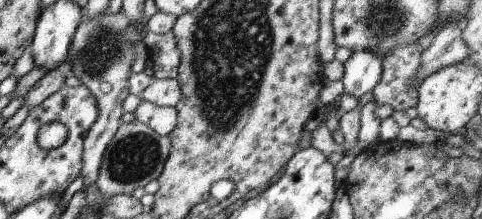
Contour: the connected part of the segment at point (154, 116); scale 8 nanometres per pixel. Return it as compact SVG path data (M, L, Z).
M141 100L132 112L134 120L147 125L158 135L167 136L176 123L175 106L158 106Z

